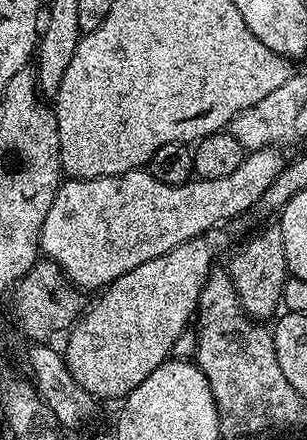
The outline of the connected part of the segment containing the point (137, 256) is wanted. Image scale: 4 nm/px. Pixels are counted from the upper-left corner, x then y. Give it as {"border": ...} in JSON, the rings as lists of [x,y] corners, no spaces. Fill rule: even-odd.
{"border":[[[276,148],[254,150],[245,153],[242,164],[238,164],[238,168],[234,168],[234,172],[230,172],[230,176],[218,176],[218,180],[196,178],[195,180],[186,181],[180,186],[162,184],[162,180],[158,180],[144,168],[131,170],[125,174],[110,176],[109,178],[78,178],[65,181],[63,185],[61,185],[60,191],[54,196],[54,204],[50,204],[50,212],[46,212],[46,224],[42,224],[40,248],[43,257],[49,262],[57,262],[60,269],[64,271],[64,275],[68,277],[68,281],[72,283],[73,287],[79,288],[81,291],[87,292],[87,290],[96,289],[96,291],[99,291],[101,288],[107,288],[114,280],[118,280],[118,276],[122,276],[126,272],[138,268],[138,264],[146,264],[146,260],[154,260],[154,256],[162,256],[166,252],[178,248],[178,244],[182,244],[186,240],[201,237],[208,230],[217,229],[221,224],[228,224],[224,222],[230,221],[231,218],[238,217],[239,214],[246,213],[252,205],[255,207],[257,203],[259,203],[262,195],[266,192],[266,188],[270,188],[270,184],[275,182],[278,172],[284,170],[286,158],[283,158],[280,154],[283,153]]]}

